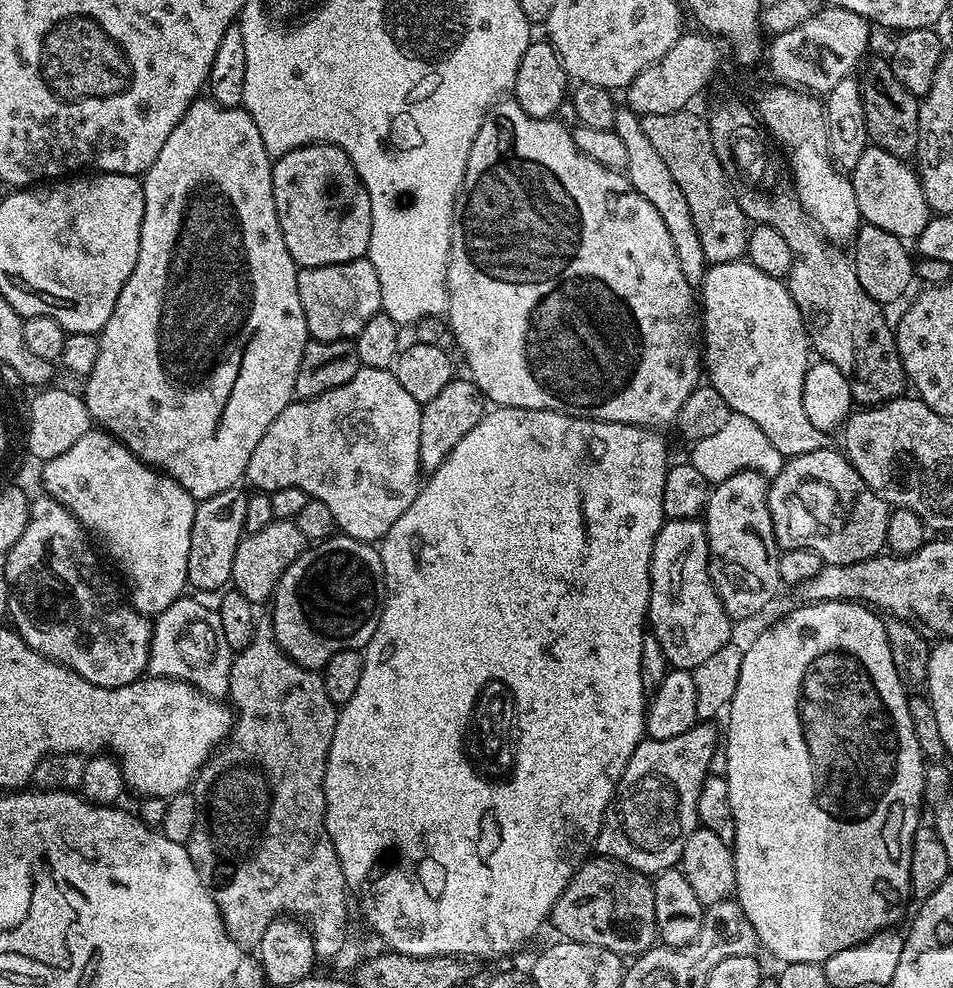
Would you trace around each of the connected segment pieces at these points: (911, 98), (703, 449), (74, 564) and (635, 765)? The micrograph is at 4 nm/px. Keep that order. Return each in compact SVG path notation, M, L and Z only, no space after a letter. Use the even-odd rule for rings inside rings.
M887 59L870 60L863 65L864 76L862 75L860 80L860 93L866 110L868 139L875 147L894 154L899 160L907 161L915 157L918 146L920 100L913 92L906 90L906 86L902 86L898 78L894 78L894 70Z
M730 414L726 418L722 430L710 434L710 438L702 438L691 445L692 456L690 463L702 478L706 478L709 485L715 486L726 482L730 474L739 472L761 472L766 478L779 474L785 462L785 456L774 448L773 443L750 420L750 418Z
M40 494L37 500L35 497L30 504L26 530L22 530L22 538L18 538L18 542L14 542L12 549L3 557L4 580L8 583L8 612L12 615L13 622L11 621L11 623L14 625L15 632L17 632L35 652L42 654L47 660L58 662L63 668L74 670L74 674L86 678L86 682L94 682L94 686L117 688L118 686L126 686L130 682L141 679L141 677L148 672L148 655L150 654L151 648L153 621L149 619L147 615L137 612L126 599L121 585L119 588L119 586L100 569L100 560L96 557L96 552L92 549L91 543L93 544L93 541L90 539L89 533L76 521L76 515L73 514L69 508L61 504L59 500L52 499L52 497L47 494Z
M697 722L690 730L686 730L686 734L678 734L678 738L645 738L640 741L634 754L630 754L630 762L626 770L622 770L622 778L616 784L612 800L604 812L602 830L594 845L601 857L617 860L645 874L657 874L675 869L679 865L686 838L690 838L690 834L698 826L698 794L704 780L710 775L711 768L708 767L711 766L712 759L715 756L717 759L718 756L716 726L712 722Z

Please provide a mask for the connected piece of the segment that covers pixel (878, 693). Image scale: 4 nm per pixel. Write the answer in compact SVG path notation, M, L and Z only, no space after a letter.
M823 600L817 604L802 604L793 607L793 612L789 616L781 618L777 624L769 626L765 632L760 632L752 640L752 645L744 648L744 657L742 658L742 674L738 674L738 690L734 690L734 698L726 709L728 716L728 749L723 749L722 760L724 756L724 769L722 775L728 781L730 790L730 810L734 810L734 842L730 845L732 857L734 858L734 870L736 871L736 891L734 899L740 903L750 926L760 939L760 948L768 951L770 955L777 956L780 962L784 964L793 964L794 962L814 962L823 964L838 950L846 950L855 944L861 944L863 940L869 940L874 934L891 929L904 916L904 907L912 896L912 887L910 886L910 854L912 853L912 839L916 829L921 827L920 803L924 800L926 793L926 761L920 747L918 738L914 738L914 722L910 722L910 710L908 709L909 693L904 684L898 678L898 670L894 670L894 658L890 656L890 642L886 638L884 629L884 620L871 607L865 606L859 602L850 600Z

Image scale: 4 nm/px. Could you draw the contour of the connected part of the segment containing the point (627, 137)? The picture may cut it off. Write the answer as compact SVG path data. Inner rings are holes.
M617 107L611 129L626 145L628 163L626 175L629 185L634 190L638 190L638 194L642 194L642 198L646 198L646 202L650 202L650 206L658 210L658 214L662 214L662 222L666 222L666 230L670 230L670 242L674 242L674 254L678 254L678 266L682 266L682 278L686 278L686 282L694 286L700 286L706 269L702 242L698 242L698 230L694 230L694 218L690 218L690 206L686 203L678 182L674 182L670 169L666 167L666 162L662 162L658 150L654 150L650 138L646 138L646 130L642 130L640 117L631 108Z

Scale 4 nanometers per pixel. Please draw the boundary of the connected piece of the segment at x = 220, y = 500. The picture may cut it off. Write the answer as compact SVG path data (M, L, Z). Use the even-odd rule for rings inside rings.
M239 487L228 488L222 494L214 494L196 505L188 559L188 582L193 589L196 587L200 592L212 592L215 588L223 589L231 581L234 550L238 550L240 537L245 535L248 496L240 491Z

